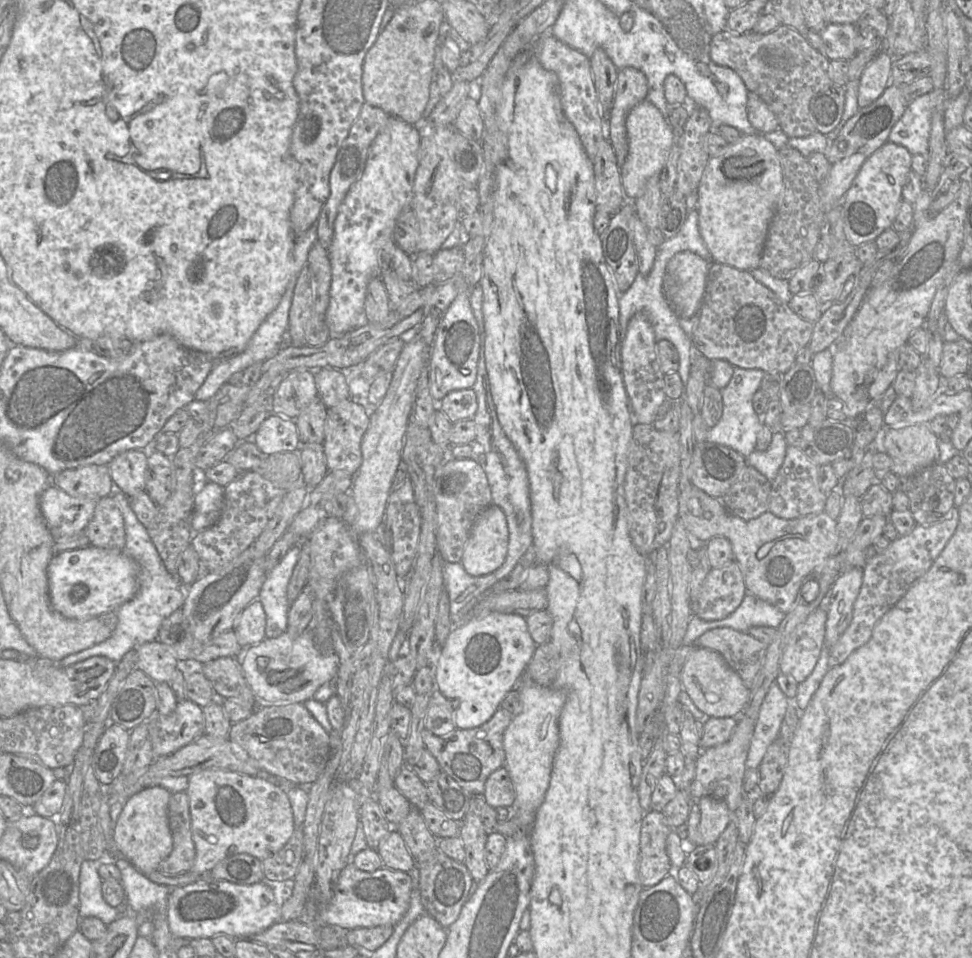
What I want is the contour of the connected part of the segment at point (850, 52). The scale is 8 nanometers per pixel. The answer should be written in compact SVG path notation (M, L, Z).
M827 23L818 33L823 41L824 55L831 60L850 60L856 53L854 24Z

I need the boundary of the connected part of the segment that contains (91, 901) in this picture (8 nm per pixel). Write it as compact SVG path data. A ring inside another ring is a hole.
M84 859L81 864L79 876L79 917L81 922L81 919L94 916L101 919L104 924L108 925L120 916L120 908L109 905L102 896L101 885L103 880L98 873L98 866L100 864L101 863L97 863L96 860L91 861L87 859Z

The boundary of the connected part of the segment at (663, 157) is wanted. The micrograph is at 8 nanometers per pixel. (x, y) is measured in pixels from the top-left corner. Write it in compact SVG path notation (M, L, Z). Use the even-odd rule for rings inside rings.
M647 99L636 105L626 119L628 154L620 166L621 183L627 201L634 201L644 191L649 178L660 175L674 143L674 131L659 109Z

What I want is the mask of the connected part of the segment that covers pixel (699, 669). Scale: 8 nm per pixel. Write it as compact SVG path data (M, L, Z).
M692 646L680 677L683 689L699 710L712 717L736 717L738 722L748 703L750 689L718 652L701 646Z

